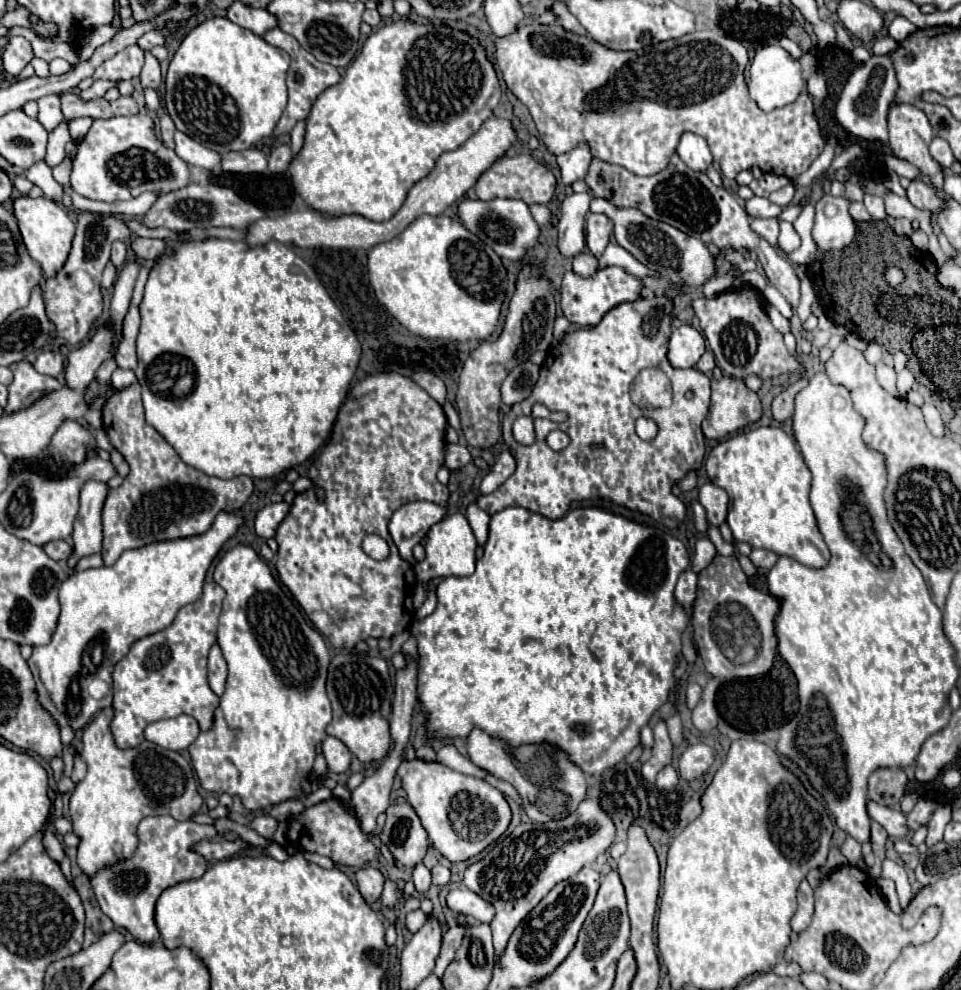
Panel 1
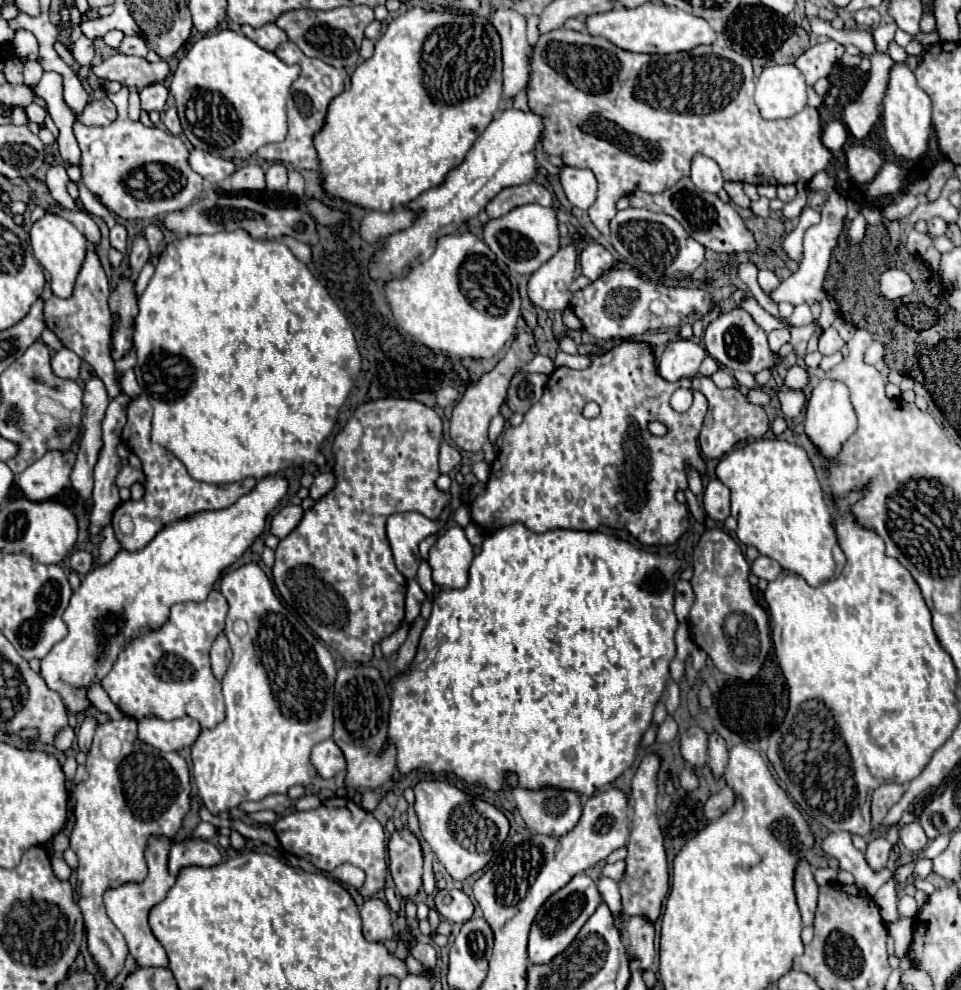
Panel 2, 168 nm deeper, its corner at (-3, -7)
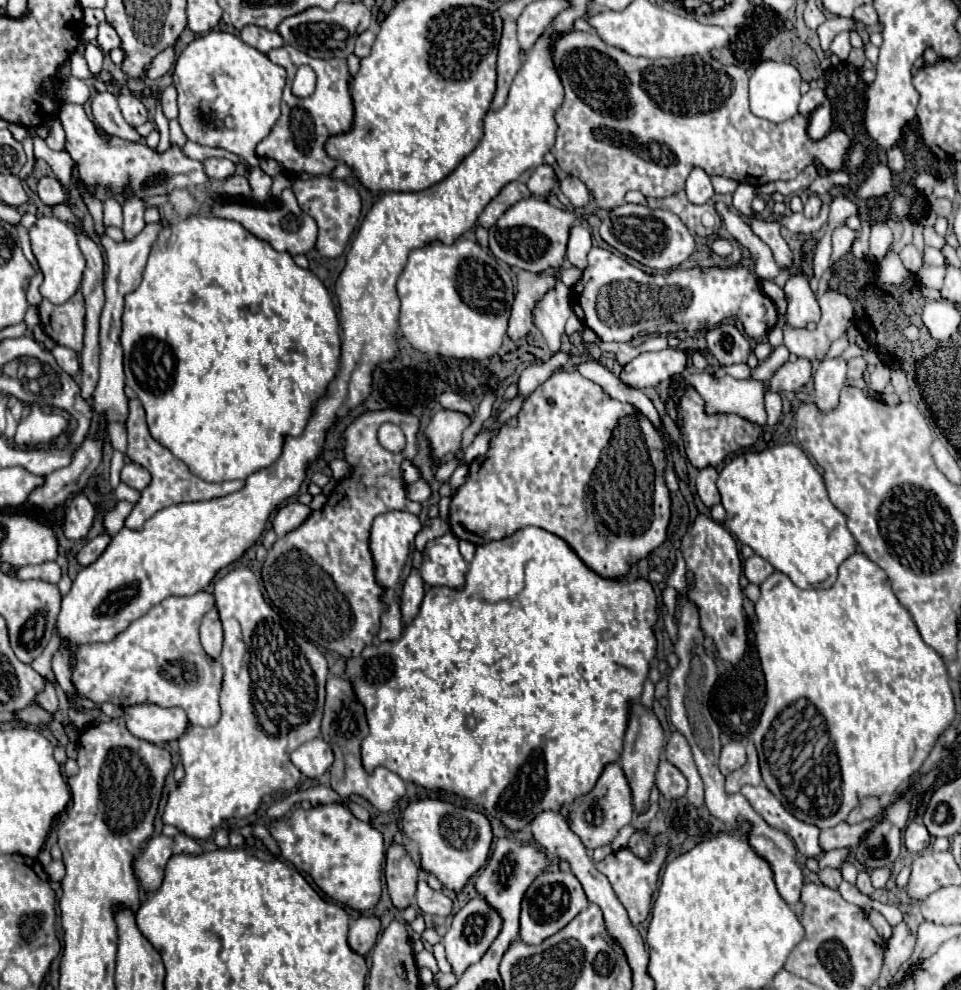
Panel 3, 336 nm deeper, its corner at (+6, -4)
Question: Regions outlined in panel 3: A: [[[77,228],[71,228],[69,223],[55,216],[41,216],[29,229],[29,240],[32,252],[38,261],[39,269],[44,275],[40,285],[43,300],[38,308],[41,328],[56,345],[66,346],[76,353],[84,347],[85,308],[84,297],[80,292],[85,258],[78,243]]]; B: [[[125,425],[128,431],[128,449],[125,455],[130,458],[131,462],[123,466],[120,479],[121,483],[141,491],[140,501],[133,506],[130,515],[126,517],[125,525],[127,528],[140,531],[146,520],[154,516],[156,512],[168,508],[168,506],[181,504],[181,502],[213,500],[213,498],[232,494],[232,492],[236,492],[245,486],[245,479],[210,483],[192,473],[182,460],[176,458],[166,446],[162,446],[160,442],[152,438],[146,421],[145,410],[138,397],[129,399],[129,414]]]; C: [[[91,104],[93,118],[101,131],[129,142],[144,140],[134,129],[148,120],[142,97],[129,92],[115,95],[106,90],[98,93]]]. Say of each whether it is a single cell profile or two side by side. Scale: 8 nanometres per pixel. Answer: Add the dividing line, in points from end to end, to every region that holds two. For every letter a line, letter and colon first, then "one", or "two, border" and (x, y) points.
A: two, border (78, 288), (70, 297), (59, 304), (53, 303), (49, 299), (43, 299)
B: two, border (131, 462), (139, 463), (150, 474), (149, 483), (141, 491)
C: two, border (117, 95), (116, 100), (121, 116), (133, 128)

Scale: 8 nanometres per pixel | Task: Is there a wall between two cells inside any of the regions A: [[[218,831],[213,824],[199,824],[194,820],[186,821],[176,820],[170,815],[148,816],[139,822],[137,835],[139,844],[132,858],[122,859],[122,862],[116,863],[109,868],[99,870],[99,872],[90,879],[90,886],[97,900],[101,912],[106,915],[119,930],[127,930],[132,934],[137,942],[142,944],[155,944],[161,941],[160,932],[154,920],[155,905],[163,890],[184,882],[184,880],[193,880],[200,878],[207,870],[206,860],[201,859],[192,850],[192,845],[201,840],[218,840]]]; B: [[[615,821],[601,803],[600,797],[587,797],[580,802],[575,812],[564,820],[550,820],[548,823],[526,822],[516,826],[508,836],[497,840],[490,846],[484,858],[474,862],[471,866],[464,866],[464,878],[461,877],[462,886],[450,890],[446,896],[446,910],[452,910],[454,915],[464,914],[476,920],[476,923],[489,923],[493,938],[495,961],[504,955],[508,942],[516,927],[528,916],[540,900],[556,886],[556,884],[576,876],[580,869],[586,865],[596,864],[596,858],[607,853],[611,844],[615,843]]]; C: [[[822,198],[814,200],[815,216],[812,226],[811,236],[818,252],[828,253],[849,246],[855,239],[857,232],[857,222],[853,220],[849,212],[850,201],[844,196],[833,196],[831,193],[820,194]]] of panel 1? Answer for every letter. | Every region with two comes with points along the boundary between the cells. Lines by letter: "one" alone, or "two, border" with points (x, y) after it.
A: one
B: two, border (462, 886), (464, 885), (477, 893), (493, 907), (494, 911), (489, 922)
C: one

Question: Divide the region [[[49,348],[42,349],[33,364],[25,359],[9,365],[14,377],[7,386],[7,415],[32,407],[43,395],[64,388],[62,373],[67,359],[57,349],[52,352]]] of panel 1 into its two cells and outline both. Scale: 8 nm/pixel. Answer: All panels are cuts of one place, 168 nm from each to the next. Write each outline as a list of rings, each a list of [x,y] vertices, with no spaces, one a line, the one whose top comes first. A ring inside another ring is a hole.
[[[46,347],[39,353],[35,359],[36,361],[33,362],[34,369],[39,374],[62,378],[67,359],[57,349],[54,349],[55,352],[52,352],[52,350],[48,350],[49,348]]]
[[[28,359],[19,360],[9,365],[9,368],[14,377],[7,386],[8,401],[5,404],[7,415],[32,407],[32,404],[43,395],[64,388],[62,378],[39,374]]]

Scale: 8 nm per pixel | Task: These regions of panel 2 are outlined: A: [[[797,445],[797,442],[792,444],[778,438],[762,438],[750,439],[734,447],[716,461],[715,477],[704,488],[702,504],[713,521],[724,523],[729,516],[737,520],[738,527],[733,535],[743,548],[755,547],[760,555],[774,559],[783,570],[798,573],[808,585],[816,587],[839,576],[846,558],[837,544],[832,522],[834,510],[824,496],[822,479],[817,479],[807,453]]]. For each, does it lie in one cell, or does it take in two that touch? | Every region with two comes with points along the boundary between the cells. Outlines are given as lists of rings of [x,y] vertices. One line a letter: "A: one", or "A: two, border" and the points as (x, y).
A: two, border (715, 478), (720, 480), (729, 490), (730, 515)

